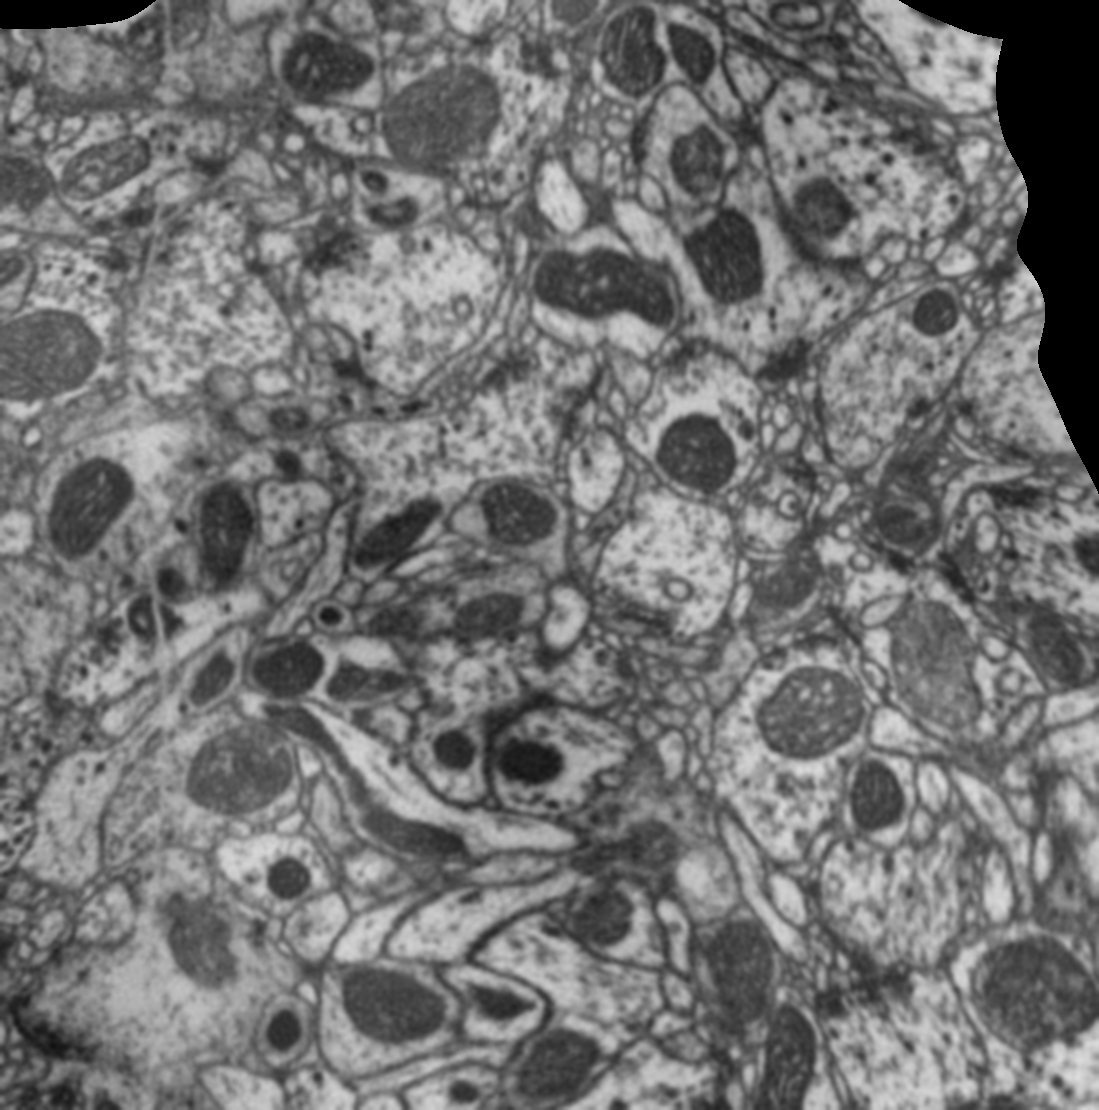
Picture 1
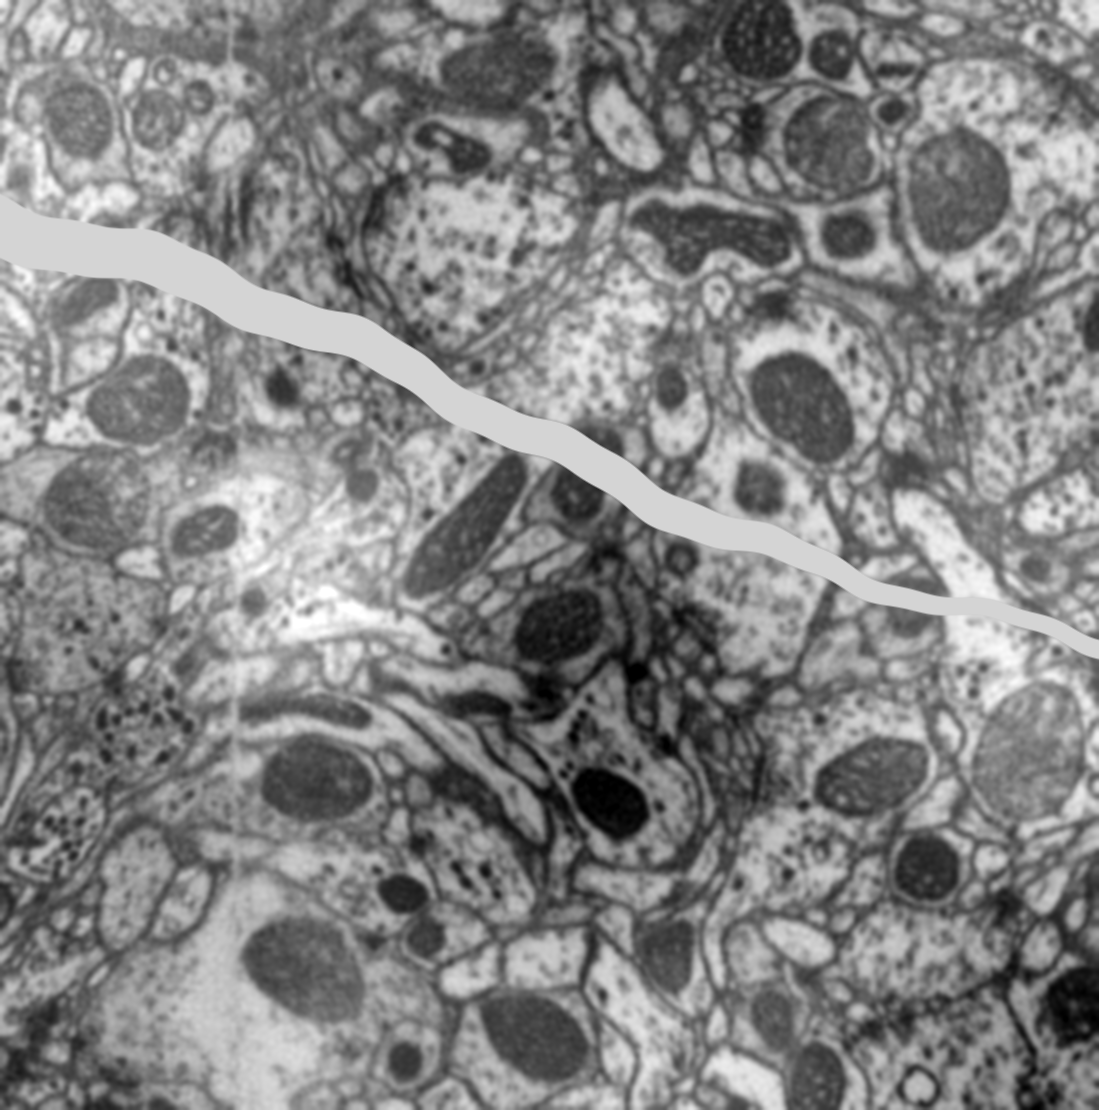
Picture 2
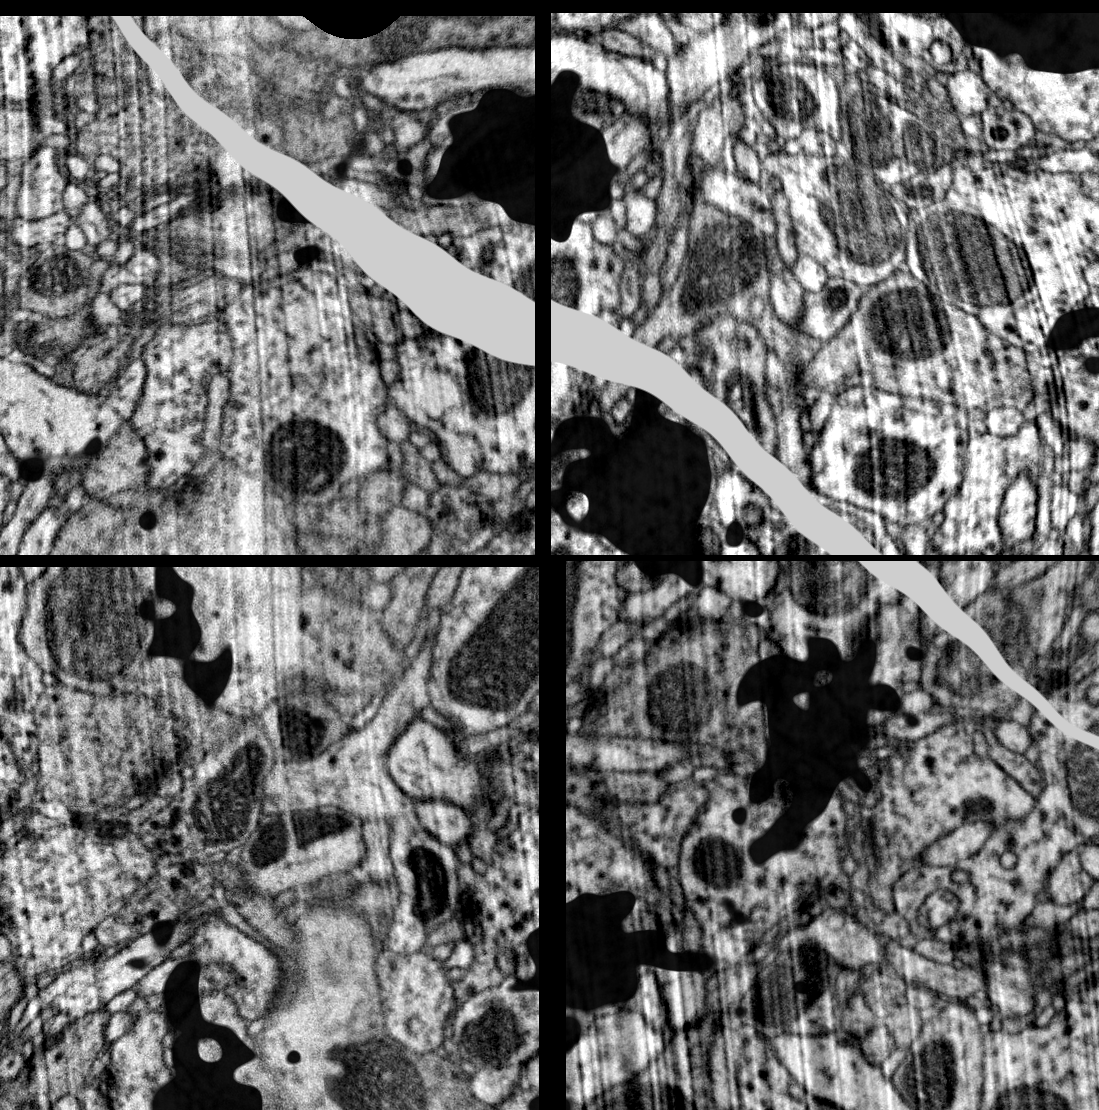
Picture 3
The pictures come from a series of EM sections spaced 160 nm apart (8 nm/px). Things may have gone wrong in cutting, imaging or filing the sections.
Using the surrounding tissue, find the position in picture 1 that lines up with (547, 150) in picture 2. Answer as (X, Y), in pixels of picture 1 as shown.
(477, 200)

